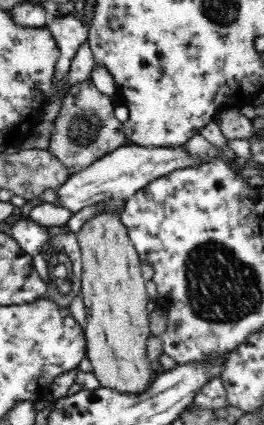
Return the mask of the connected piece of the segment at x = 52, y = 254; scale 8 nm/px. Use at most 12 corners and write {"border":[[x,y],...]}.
{"border":[[49,226],[53,244],[33,259],[43,296],[69,310],[82,294],[76,234]]}

